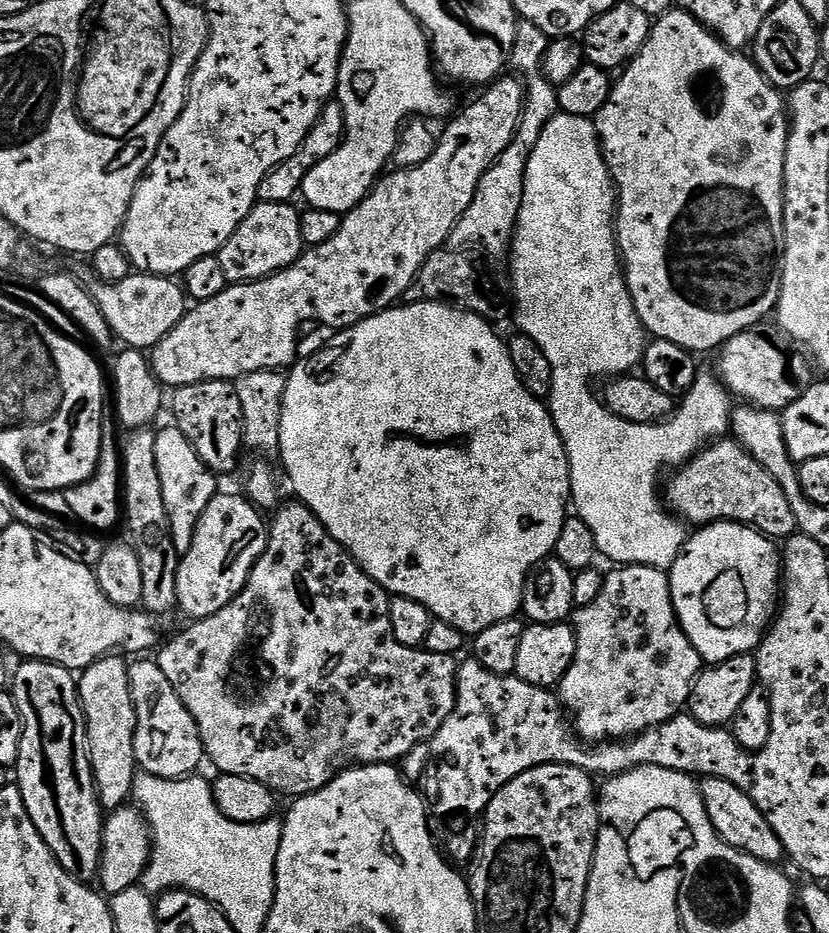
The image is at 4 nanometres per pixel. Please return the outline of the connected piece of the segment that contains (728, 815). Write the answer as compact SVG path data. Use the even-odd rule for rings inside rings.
M713 776L703 777L699 781L699 786L702 802L706 806L706 814L716 833L727 844L734 846L740 852L758 858L758 862L779 865L785 859L784 847L778 834L774 834L774 830L770 826L770 822L766 822L762 810L758 810L758 806L754 806L754 802L750 802L750 798L746 794L742 794L742 790L738 790L738 786Z

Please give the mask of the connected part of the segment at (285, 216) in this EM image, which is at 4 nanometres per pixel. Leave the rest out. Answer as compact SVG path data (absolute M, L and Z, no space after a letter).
M257 203L250 214L230 234L226 246L222 246L218 253L222 262L222 270L226 270L229 285L247 284L250 280L264 280L283 268L291 268L300 253L305 251L306 245L302 242L302 226L300 212L287 204Z

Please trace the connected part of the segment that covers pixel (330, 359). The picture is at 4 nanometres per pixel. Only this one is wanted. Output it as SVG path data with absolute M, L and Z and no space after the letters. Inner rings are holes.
M441 302L441 303L439 303L439 304L425 304L425 303L422 303L422 304L406 304L406 303L401 303L401 304L400 304L400 305L399 305L399 306L393 306L393 307L390 307L390 308L387 308L387 310L386 310L386 311L385 311L385 312L379 312L379 313L378 313L378 314L374 314L374 315L373 315L373 316L371 316L371 317L370 317L370 318L366 318L366 319L365 319L365 320L363 320L363 321L362 321L362 322L358 322L358 323L357 323L357 324L354 324L354 325L352 325L352 327L351 327L351 328L345 328L345 329L343 329L343 330L340 330L340 331L337 331L337 332L336 332L336 333L335 333L335 335L333 335L333 336L336 336L336 337L334 337L334 338L333 338L333 340L332 340L332 341L330 341L330 342L329 342L329 344L328 344L328 345L326 345L326 346L325 346L325 348L324 348L324 349L322 349L322 350L321 350L321 352L316 352L316 353L314 353L314 354L313 354L313 356L308 356L308 357L306 357L306 358L305 358L305 360L304 360L304 357L303 357L303 358L300 358L300 359L297 359L297 361L296 361L296 363L295 363L295 364L293 364L293 365L292 365L292 367L291 367L291 369L290 369L290 371L289 371L289 372L288 372L288 373L287 373L287 376L286 376L286 390L285 390L285 391L284 391L284 397L283 397L283 398L282 398L282 422L281 422L281 423L280 423L280 451L279 451L279 453L278 453L278 460L281 460L281 462L282 462L282 463L284 463L284 472L285 472L285 474L286 474L286 475L288 475L288 480L289 480L289 482L290 482L290 483L292 483L292 488L293 488L293 490L294 490L294 491L296 491L296 496L295 496L295 499L296 499L296 500L297 500L297 501L299 501L299 503L302 503L302 504L304 504L304 505L306 505L306 507L307 507L307 508L309 508L309 509L310 509L310 510L311 510L311 511L312 511L312 513L314 513L314 514L315 514L315 516L317 516L317 518L318 518L318 519L320 519L320 521L321 521L321 522L322 522L322 526L326 526L326 530L327 530L327 531L328 531L328 533L330 533L330 535L331 535L331 536L333 536L333 537L334 537L334 538L335 538L335 540L337 540L337 542L338 542L338 543L339 543L339 544L341 544L341 546L342 546L342 547L343 547L343 548L344 548L344 549L346 549L346 551L347 551L347 552L349 552L349 553L350 553L350 555L352 555L352 556L353 556L353 558L354 558L354 559L355 559L355 560L356 560L356 561L358 561L358 562L359 562L359 564L360 564L360 568L361 568L361 569L362 569L362 570L363 570L363 571L364 571L364 573L365 573L365 574L367 574L367 576L369 576L369 577L370 577L370 578L374 578L374 582L378 582L378 583L379 583L379 584L380 584L380 585L381 585L381 586L383 586L383 588L384 588L384 591L385 591L385 592L387 592L387 593L389 593L389 594L391 594L391 595L392 595L392 596L401 596L401 597L402 597L402 598L414 598L414 602L422 602L422 606L426 606L426 610L430 610L430 614L431 614L431 615L432 615L432 617L433 617L433 618L435 618L435 619L437 619L437 620L441 620L441 621L442 621L442 622L450 622L450 626L454 626L454 627L455 627L455 628L456 628L456 629L457 629L457 630L459 630L459 632L462 632L462 633L464 633L464 635L465 635L465 637L468 637L468 638L472 638L472 637L475 637L475 635L476 635L476 633L478 633L478 632L481 632L481 631L482 631L482 630L486 630L486 626L494 626L494 622L502 622L502 621L503 621L503 620L510 620L510 619L513 619L513 617L515 617L515 616L516 616L516 615L517 615L517 613L519 613L519 612L520 612L520 611L521 611L521 606L520 606L520 603L521 603L521 602L522 602L522 598L523 598L523 597L524 597L524 583L525 583L525 582L526 582L526 578L527 578L527 577L528 577L528 572L529 572L529 571L530 571L530 569L531 569L531 568L532 568L532 567L533 567L533 566L534 566L534 565L535 565L535 564L537 564L537 563L538 563L538 562L542 562L542 561L543 561L543 560L546 560L546 559L549 559L549 557L551 557L551 556L552 556L552 555L553 555L553 553L555 553L555 550L556 550L556 543L557 543L557 542L558 542L558 534L562 534L562 526L563 526L563 525L564 525L564 522L565 522L565 520L567 520L567 519L568 519L568 517L569 517L569 515L570 515L570 501L571 501L571 499L572 499L572 479L571 479L571 478L570 478L570 466L569 466L569 465L568 465L568 455L567 455L567 454L566 454L566 450L565 450L565 449L564 449L564 443L563 443L563 442L562 442L562 438L561 438L561 437L560 437L560 435L559 435L559 434L558 434L558 430L557 430L557 429L556 429L556 427L555 427L555 426L554 426L554 422L553 422L553 421L552 421L552 413L551 413L551 412L549 412L549 410L548 410L548 405L547 405L547 403L545 403L545 401L544 401L544 400L543 400L543 399L541 399L541 397L539 397L539 396L535 396L535 395L534 395L534 394L530 394L530 390L526 390L526 386L522 386L522 382L521 382L521 381L520 381L520 379L519 379L519 378L518 378L518 370L514 370L514 362L510 362L510 354L509 354L509 353L508 353L508 346L507 346L507 343L505 343L505 341L504 341L504 340L503 340L503 339L502 339L502 340L501 340L501 341L500 341L500 336L499 336L499 334L498 334L498 333L496 333L496 332L495 332L495 330L494 330L494 329L492 329L492 328L495 328L495 327L493 327L493 325L492 325L492 324L491 324L491 323L489 323L489 321L487 321L487 320L483 320L483 318L482 318L482 317L480 317L480 316L476 316L476 315L474 315L474 314L473 314L473 312L463 312L463 310L461 310L461 309L460 309L460 308L453 308L453 307L452 307L452 305L450 305L450 304L445 304L445 303L443 303L443 302Z

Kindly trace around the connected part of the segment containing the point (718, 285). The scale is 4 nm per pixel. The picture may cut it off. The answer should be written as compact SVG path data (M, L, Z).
M673 7L671 12L665 12L653 23L652 33L646 38L642 50L632 60L628 61L626 67L619 73L618 79L612 85L612 93L602 106L602 110L594 118L596 132L600 135L600 150L604 153L604 161L608 167L608 172L612 176L612 183L616 185L616 247L620 249L620 258L624 274L628 278L628 289L632 295L632 301L636 307L636 312L640 320L644 323L645 329L655 339L674 342L678 346L688 349L693 354L708 352L719 349L727 340L734 338L740 332L745 332L747 328L754 328L757 324L767 321L775 313L776 303L780 297L780 261L782 259L782 249L784 247L784 158L786 156L786 138L788 137L788 125L790 123L786 111L786 100L782 95L781 89L775 88L771 82L762 73L756 65L755 59L744 57L743 51L735 48L728 48L712 31L704 24L699 24L696 19L683 8Z

